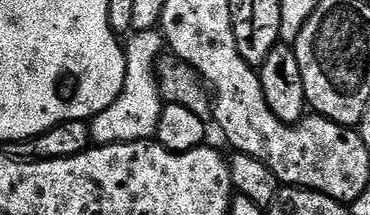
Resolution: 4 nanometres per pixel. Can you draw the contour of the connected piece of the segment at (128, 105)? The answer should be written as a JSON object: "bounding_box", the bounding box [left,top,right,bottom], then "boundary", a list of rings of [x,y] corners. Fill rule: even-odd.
{"bounding_box":[90,29,166,145],"boundary":[[[156,29],[137,31],[128,41],[129,43],[126,43],[124,47],[126,81],[122,85],[122,93],[118,93],[114,105],[110,105],[102,113],[93,115],[90,120],[92,141],[96,145],[142,143],[151,140],[158,129],[158,117],[162,113],[165,102],[160,98],[156,80],[156,64],[166,44],[161,32]]]}

